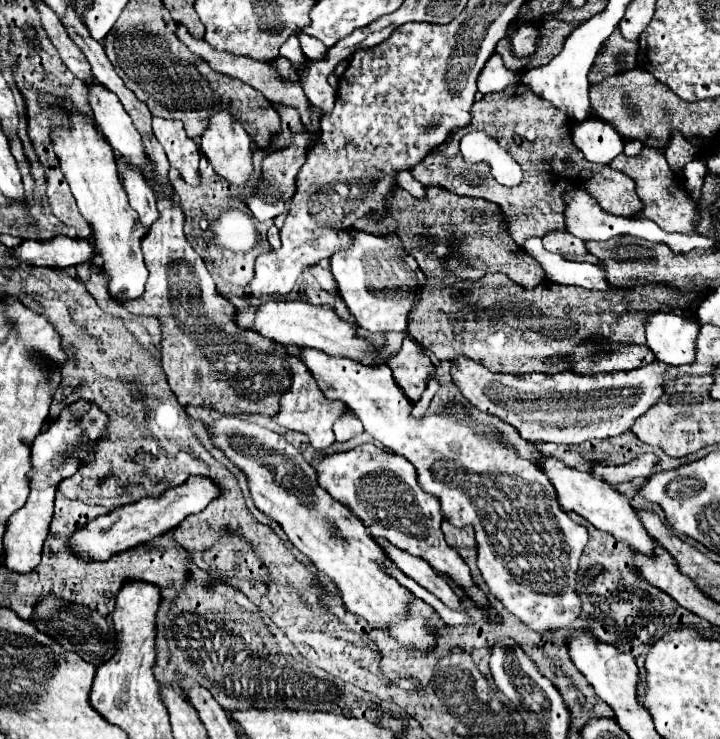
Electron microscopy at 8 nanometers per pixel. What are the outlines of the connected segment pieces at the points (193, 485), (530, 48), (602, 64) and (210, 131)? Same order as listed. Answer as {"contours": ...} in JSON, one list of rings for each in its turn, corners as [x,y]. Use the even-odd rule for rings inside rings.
{"contours":[[[[191,476],[183,482],[183,486],[169,486],[159,498],[141,498],[139,502],[121,506],[113,510],[107,516],[99,516],[91,520],[87,526],[83,526],[73,536],[73,550],[81,556],[89,556],[93,560],[109,560],[113,554],[123,552],[127,548],[133,548],[137,544],[149,542],[159,534],[165,534],[167,530],[179,526],[187,516],[201,512],[207,508],[215,498],[223,496],[225,490],[207,476]]],[[[521,22],[517,24],[517,30],[513,32],[511,38],[511,46],[515,56],[529,56],[535,52],[535,40],[537,40],[537,32],[529,22]]],[[[615,26],[615,32],[605,40],[601,46],[595,64],[589,72],[589,84],[601,82],[607,76],[613,76],[617,72],[625,72],[637,66],[637,48],[639,42],[625,40],[619,26]]],[[[217,112],[209,120],[209,128],[203,132],[199,148],[207,156],[213,170],[219,176],[223,176],[227,182],[235,186],[243,186],[249,182],[253,174],[253,140],[245,132],[245,128],[239,122],[235,122],[235,118],[229,112]]]]}

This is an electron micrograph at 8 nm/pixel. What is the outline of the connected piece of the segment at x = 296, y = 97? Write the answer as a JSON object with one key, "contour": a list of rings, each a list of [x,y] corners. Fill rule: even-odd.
{"contour":[[[177,24],[177,36],[179,40],[183,40],[183,44],[187,44],[187,48],[197,54],[201,60],[207,60],[207,64],[211,66],[211,70],[219,72],[219,74],[225,74],[225,76],[231,76],[231,78],[237,78],[249,86],[253,86],[257,92],[261,92],[267,100],[271,100],[275,104],[275,108],[281,108],[281,106],[289,106],[289,108],[295,108],[299,112],[302,123],[305,127],[311,127],[311,104],[309,104],[309,98],[305,96],[303,88],[299,84],[285,84],[279,80],[279,74],[271,68],[271,64],[267,62],[257,62],[257,60],[251,60],[251,58],[243,58],[243,56],[231,56],[229,52],[219,52],[215,48],[211,48],[207,42],[203,40],[195,40],[187,28],[183,28],[183,24]]]}

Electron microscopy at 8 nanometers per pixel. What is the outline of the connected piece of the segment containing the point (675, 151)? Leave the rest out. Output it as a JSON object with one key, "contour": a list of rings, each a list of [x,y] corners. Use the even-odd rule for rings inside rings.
{"contour":[[[671,132],[671,144],[665,148],[665,158],[671,166],[671,170],[675,170],[675,174],[681,174],[681,166],[685,162],[689,162],[691,158],[695,158],[695,148],[683,138],[681,132]]]}

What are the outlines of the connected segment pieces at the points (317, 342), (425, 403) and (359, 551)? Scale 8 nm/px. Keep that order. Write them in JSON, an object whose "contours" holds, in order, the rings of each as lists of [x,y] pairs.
{"contours":[[[[267,302],[259,308],[249,308],[249,310],[237,308],[237,324],[241,328],[257,330],[259,334],[283,346],[295,344],[301,348],[315,348],[327,352],[329,356],[345,356],[359,360],[363,364],[371,362],[373,344],[369,344],[363,338],[357,338],[355,328],[345,320],[337,318],[335,310],[329,306],[311,306],[307,302]]],[[[425,390],[423,394],[421,394],[421,398],[415,402],[415,406],[413,406],[413,416],[423,416],[425,412],[427,412],[427,408],[429,408],[429,404],[431,404],[431,398],[433,398],[433,394],[429,394],[429,390]]],[[[239,416],[219,418],[209,428],[209,434],[213,436],[213,444],[245,472],[257,508],[277,520],[293,546],[299,548],[317,570],[331,578],[349,612],[365,618],[373,628],[387,630],[391,638],[401,640],[401,644],[421,654],[435,652],[437,638],[447,628],[445,622],[433,606],[389,576],[387,566],[393,564],[387,560],[377,538],[367,532],[365,524],[349,508],[333,500],[329,492],[317,484],[317,474],[301,456],[301,450],[293,448],[281,434],[241,420]]]]}

